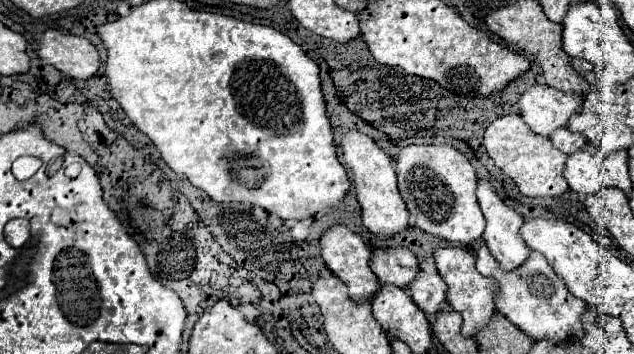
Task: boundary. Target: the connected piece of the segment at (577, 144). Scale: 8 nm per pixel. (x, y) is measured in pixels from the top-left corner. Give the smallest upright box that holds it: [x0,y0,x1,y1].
[551,128,587,154]

